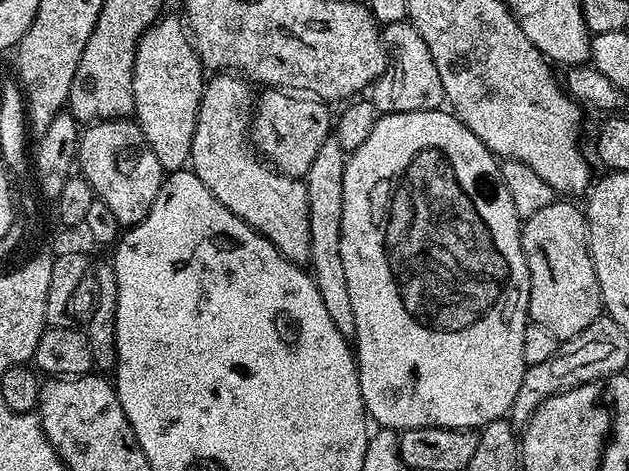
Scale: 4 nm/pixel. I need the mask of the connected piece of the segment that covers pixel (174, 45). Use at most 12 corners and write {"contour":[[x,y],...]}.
{"contour":[[184,19],[139,38],[133,118],[157,164],[190,163],[205,67]]}

